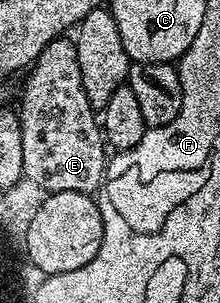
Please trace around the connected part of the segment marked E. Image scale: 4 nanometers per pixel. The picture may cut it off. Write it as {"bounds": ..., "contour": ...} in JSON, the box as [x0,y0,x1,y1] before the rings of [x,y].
{"bounds":[17,35,108,193],"contour":[[[61,35],[48,42],[30,65],[28,75],[22,110],[17,113],[23,134],[23,177],[39,189],[46,188],[47,193],[97,193],[104,183],[108,148],[96,109],[84,94],[73,39]]]}

